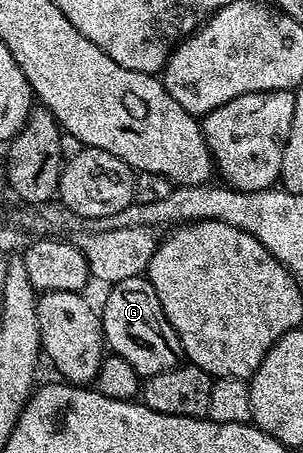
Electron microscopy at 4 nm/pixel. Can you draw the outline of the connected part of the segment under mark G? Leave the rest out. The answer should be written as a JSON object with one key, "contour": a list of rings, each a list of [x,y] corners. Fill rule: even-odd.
{"contour":[[[147,277],[111,283],[109,290],[112,291],[104,298],[104,310],[102,306],[99,311],[107,349],[126,360],[126,364],[130,364],[130,368],[134,368],[141,379],[181,365],[180,341],[170,320],[166,320],[162,304],[158,304],[158,296]]]}

